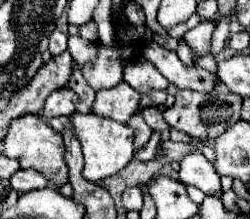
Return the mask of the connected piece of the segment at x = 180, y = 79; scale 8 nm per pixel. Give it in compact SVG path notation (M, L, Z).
M146 45L144 57L156 65L156 69L178 89L192 89L198 93L210 93L218 85L218 77L202 67L186 67L174 51L168 51L160 45Z

